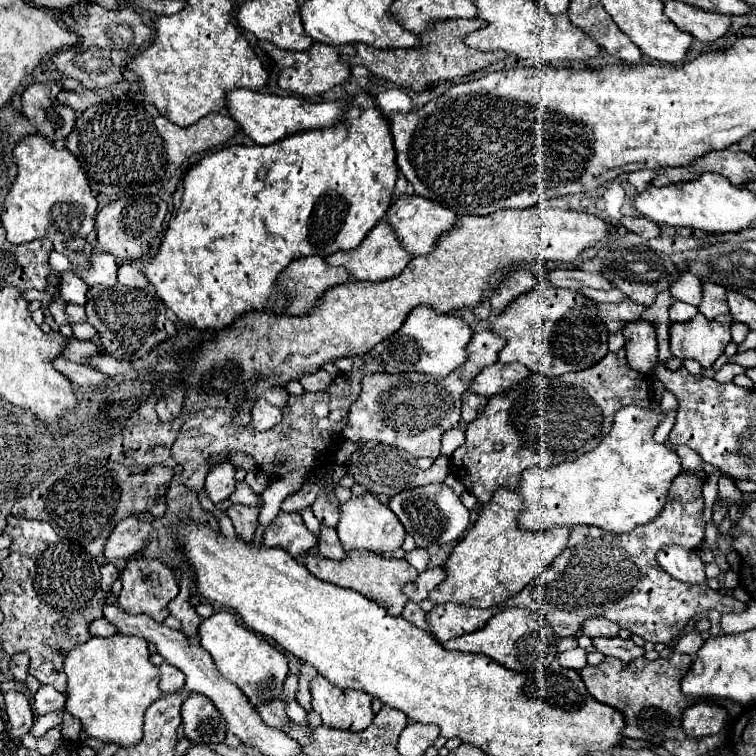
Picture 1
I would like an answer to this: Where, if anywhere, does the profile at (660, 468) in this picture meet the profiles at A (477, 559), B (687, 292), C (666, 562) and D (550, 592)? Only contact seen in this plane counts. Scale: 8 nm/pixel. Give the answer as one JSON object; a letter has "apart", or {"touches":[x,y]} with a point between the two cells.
{"A":{"touches":[532,530]},"B":"apart","C":"apart","D":{"touches":[636,526]}}

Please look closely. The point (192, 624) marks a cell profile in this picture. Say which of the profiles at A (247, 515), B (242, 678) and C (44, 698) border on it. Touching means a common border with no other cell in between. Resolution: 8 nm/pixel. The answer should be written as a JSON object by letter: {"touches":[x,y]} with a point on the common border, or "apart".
{"A":"apart","B":{"touches":[197,629]},"C":"apart"}

